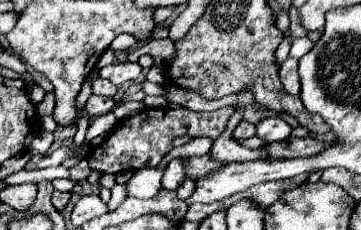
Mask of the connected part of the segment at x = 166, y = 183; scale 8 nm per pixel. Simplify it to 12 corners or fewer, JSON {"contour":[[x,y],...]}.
{"contour":[[173,158],[163,172],[163,188],[177,190],[183,182],[183,158]]}

